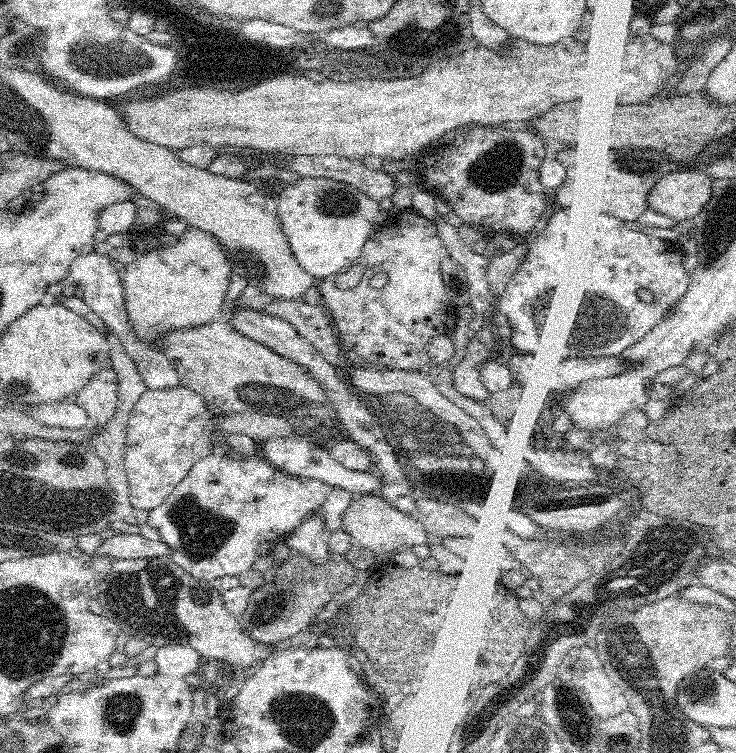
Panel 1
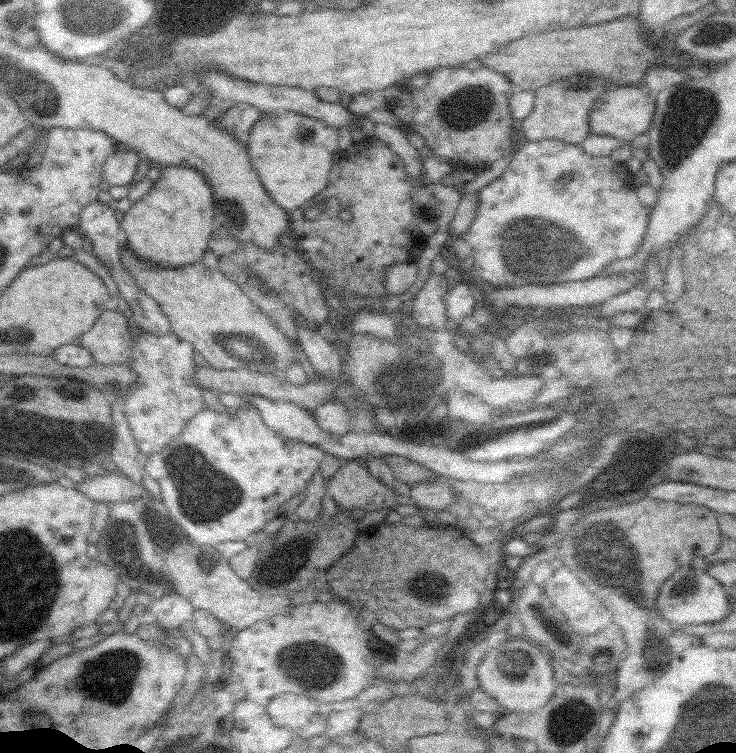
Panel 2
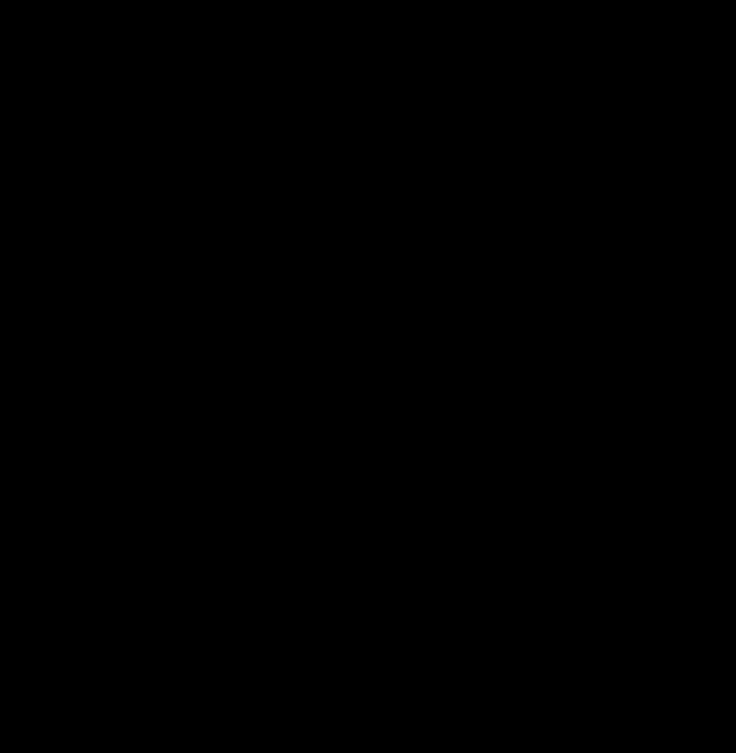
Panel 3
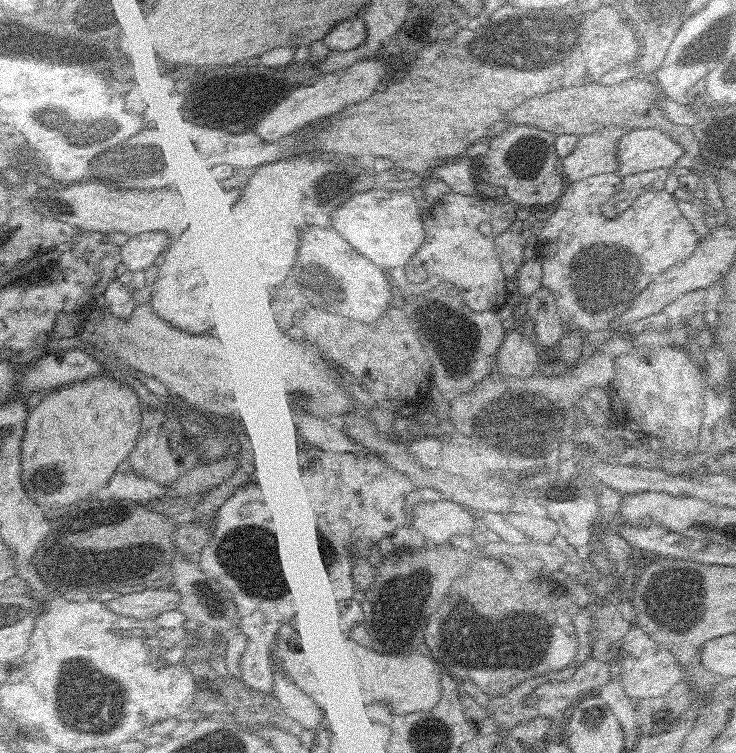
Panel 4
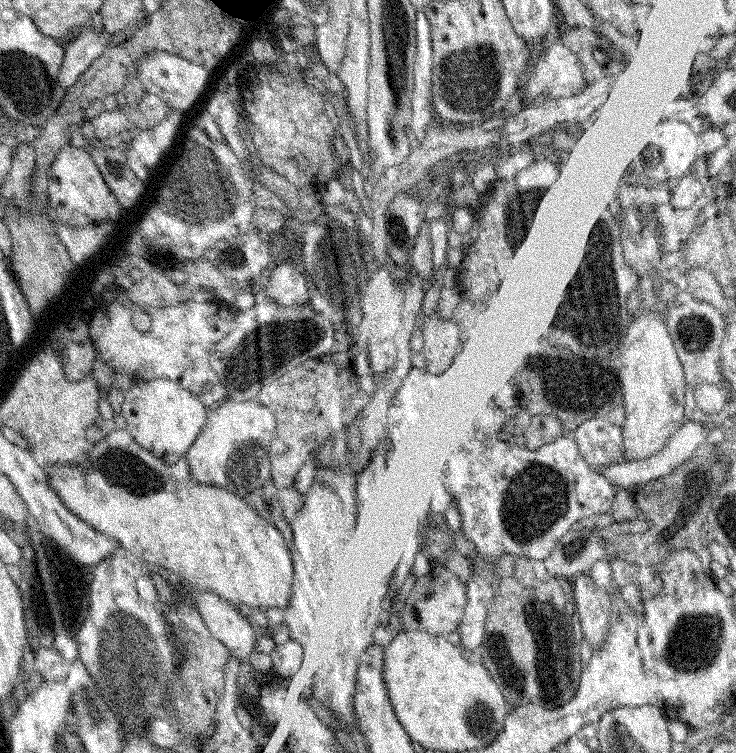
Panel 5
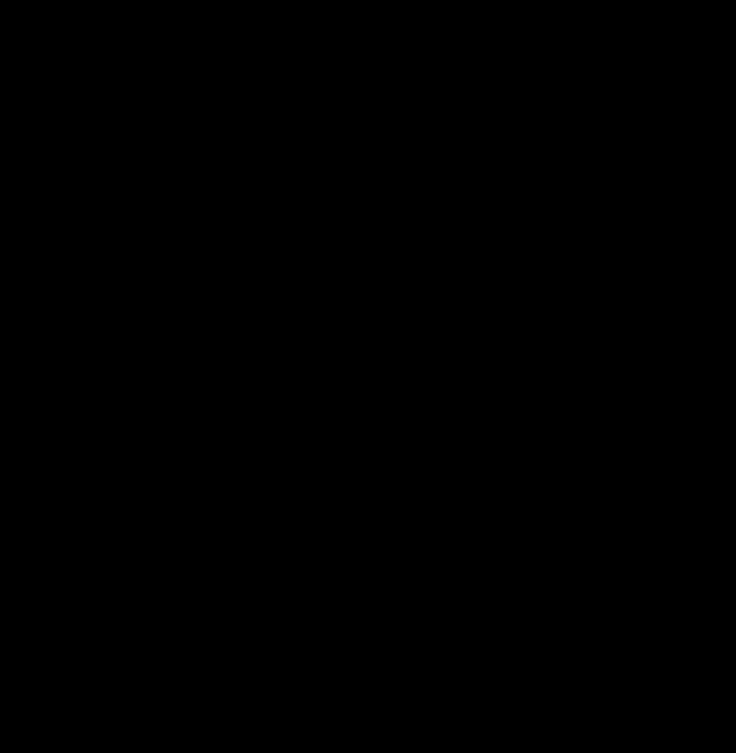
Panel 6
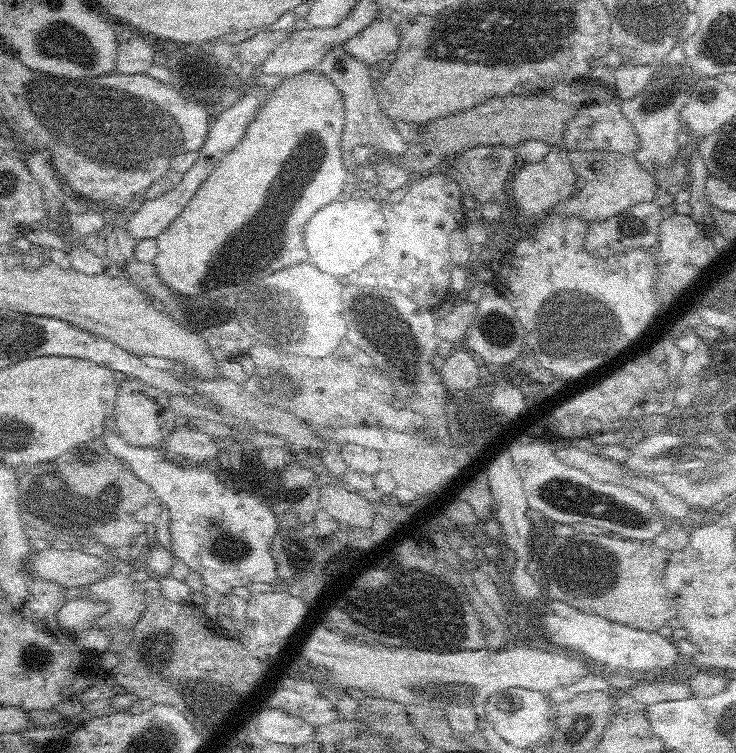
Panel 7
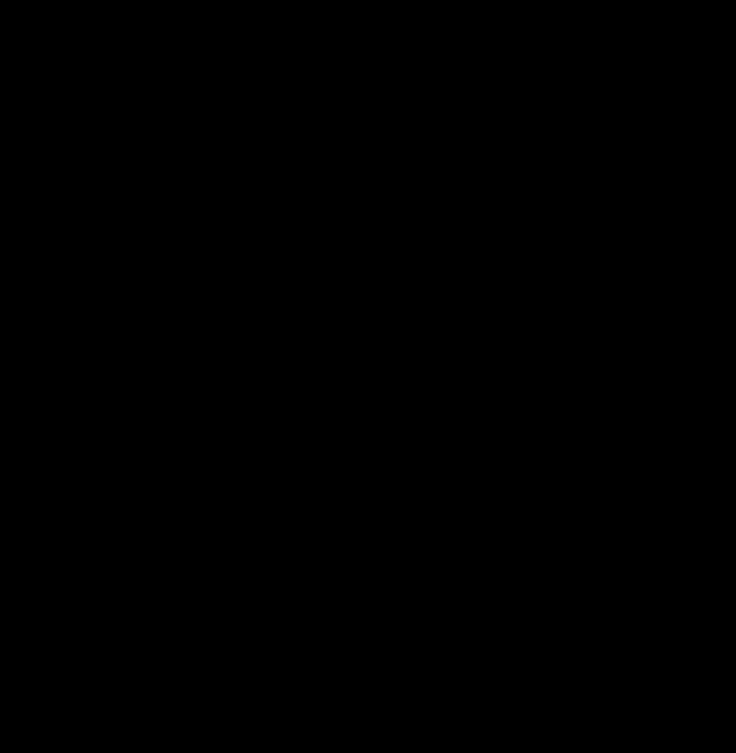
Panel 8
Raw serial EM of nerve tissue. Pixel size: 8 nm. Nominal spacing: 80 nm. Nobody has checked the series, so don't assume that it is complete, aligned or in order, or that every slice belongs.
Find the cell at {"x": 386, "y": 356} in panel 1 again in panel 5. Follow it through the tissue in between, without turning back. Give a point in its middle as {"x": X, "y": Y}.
{"x": 175, "y": 350}

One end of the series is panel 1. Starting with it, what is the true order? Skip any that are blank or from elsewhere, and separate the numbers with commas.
1, 2, 4, 5, 7

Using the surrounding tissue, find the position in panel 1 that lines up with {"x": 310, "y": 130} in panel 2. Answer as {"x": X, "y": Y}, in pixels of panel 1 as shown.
{"x": 349, "y": 200}

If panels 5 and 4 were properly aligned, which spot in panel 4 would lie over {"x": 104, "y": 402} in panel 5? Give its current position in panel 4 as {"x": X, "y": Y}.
{"x": 410, "y": 180}

